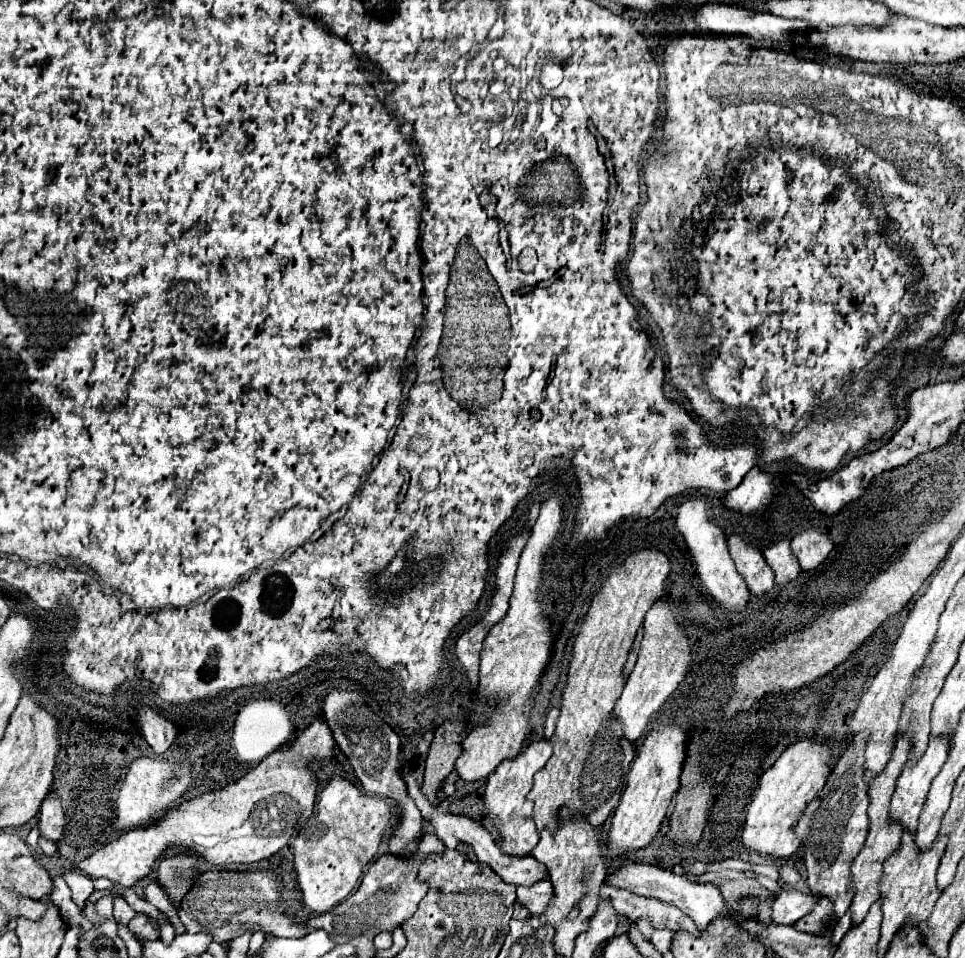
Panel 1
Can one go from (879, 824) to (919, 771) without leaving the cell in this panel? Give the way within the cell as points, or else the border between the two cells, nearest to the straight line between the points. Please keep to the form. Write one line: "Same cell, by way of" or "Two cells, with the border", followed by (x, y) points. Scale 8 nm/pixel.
Two cells, with the border (903, 831), (903, 828), (899, 827), (897, 822), (892, 822), (889, 819), (889, 809), (897, 779), (900, 777), (906, 762), (911, 758)

